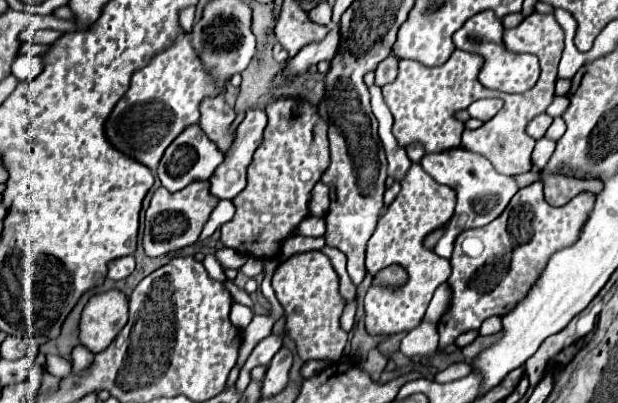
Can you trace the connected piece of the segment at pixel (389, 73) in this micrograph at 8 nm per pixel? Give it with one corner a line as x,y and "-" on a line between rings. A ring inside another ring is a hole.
388,57
384,59
378,69
376,69
376,85
386,85
386,83
392,83
394,77
398,75
398,57

